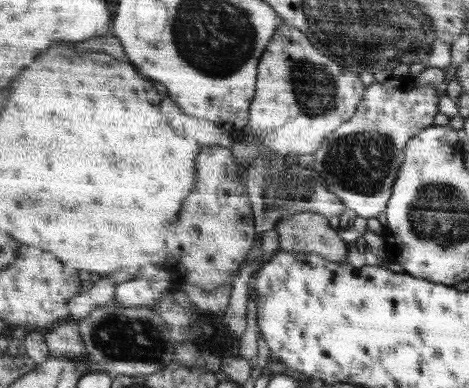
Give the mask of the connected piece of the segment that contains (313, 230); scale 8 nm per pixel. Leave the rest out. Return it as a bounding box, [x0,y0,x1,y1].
[275,212,349,262]

